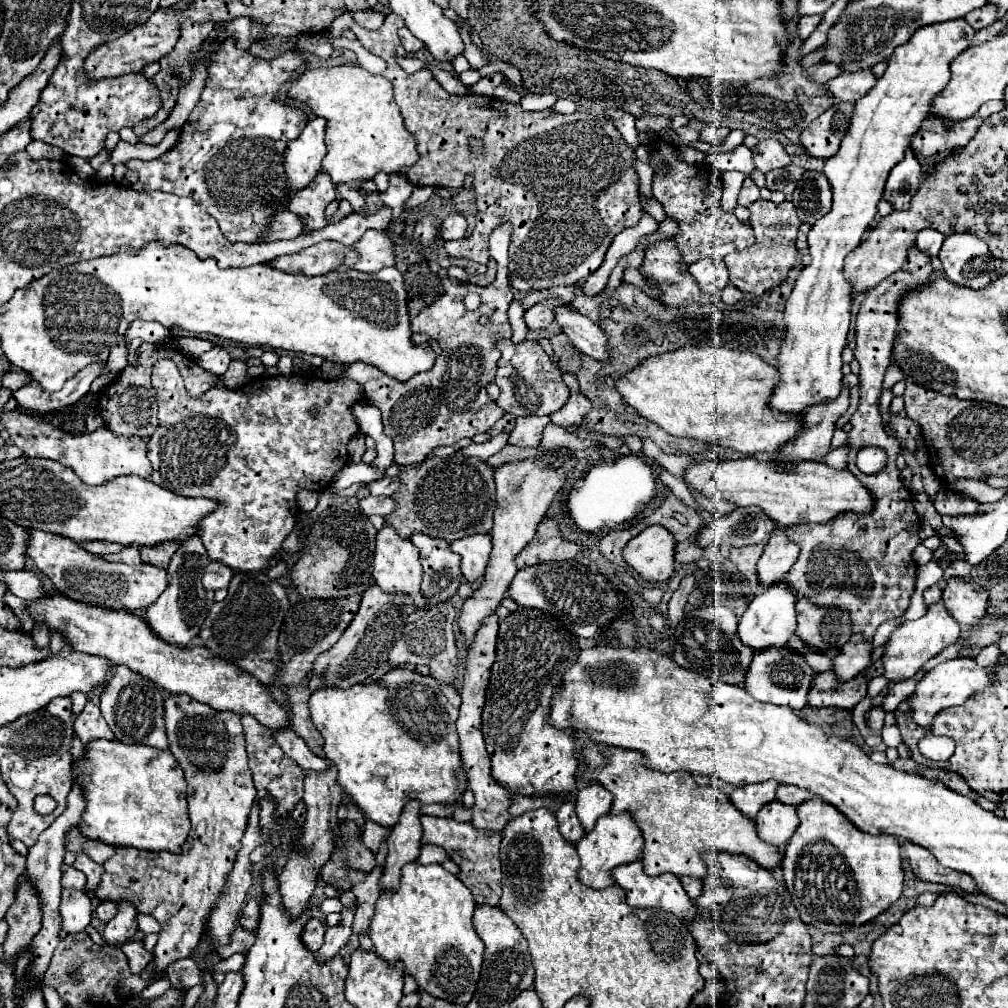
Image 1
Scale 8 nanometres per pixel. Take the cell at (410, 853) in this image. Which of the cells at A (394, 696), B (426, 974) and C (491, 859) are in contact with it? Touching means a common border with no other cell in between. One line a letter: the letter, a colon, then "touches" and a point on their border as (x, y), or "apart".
A: touches (403, 808)
B: touches (400, 878)
C: touches (422, 829)

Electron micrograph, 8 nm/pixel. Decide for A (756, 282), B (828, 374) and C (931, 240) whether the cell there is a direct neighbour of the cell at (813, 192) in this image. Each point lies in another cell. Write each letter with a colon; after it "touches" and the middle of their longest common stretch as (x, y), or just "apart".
A: touches (795, 211)
B: touches (831, 195)
C: apart

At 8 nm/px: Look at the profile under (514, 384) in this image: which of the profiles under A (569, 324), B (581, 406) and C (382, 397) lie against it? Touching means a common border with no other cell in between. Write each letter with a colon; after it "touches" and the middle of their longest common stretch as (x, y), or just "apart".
A: apart
B: touches (562, 407)
C: touches (500, 354)

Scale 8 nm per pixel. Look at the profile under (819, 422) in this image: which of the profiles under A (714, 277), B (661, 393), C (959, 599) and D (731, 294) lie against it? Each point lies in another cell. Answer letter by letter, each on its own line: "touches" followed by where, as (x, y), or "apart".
A: apart
B: touches (794, 433)
C: apart
D: apart

